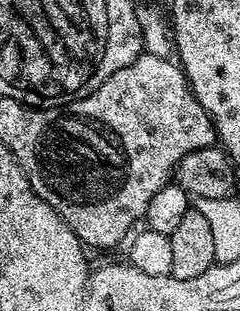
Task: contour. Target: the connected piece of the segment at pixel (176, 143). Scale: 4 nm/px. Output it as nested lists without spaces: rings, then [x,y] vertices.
[[[148,53],[141,54],[126,68],[118,68],[114,76],[106,79],[93,94],[86,96],[84,114],[96,114],[96,118],[102,116],[104,122],[112,122],[112,126],[120,130],[120,138],[124,138],[124,146],[128,146],[128,158],[132,158],[132,178],[128,178],[128,190],[124,190],[116,202],[108,202],[108,206],[96,206],[96,210],[84,210],[84,206],[64,206],[64,210],[60,210],[60,206],[55,206],[54,210],[85,247],[112,248],[129,237],[135,229],[134,224],[143,219],[150,200],[158,189],[169,183],[180,161],[189,153],[211,147],[215,143],[215,126],[191,90],[183,69],[175,61]]]

